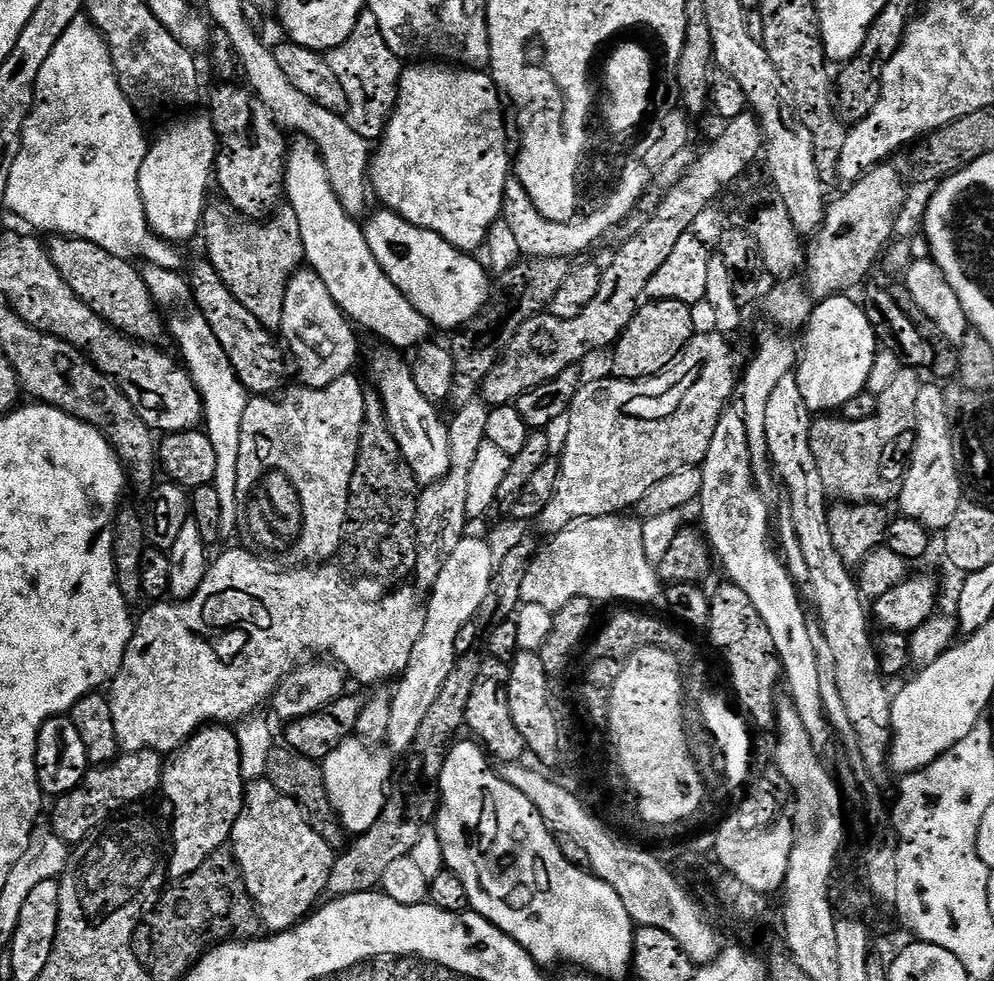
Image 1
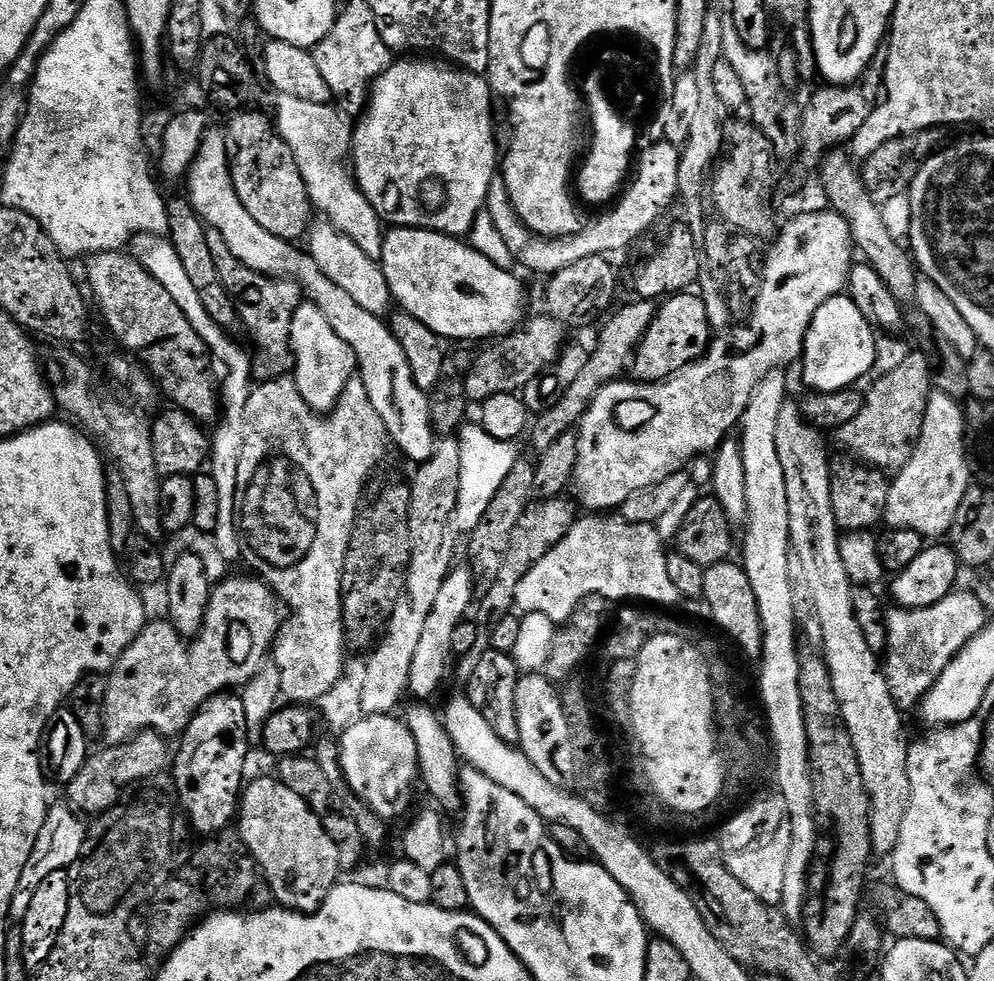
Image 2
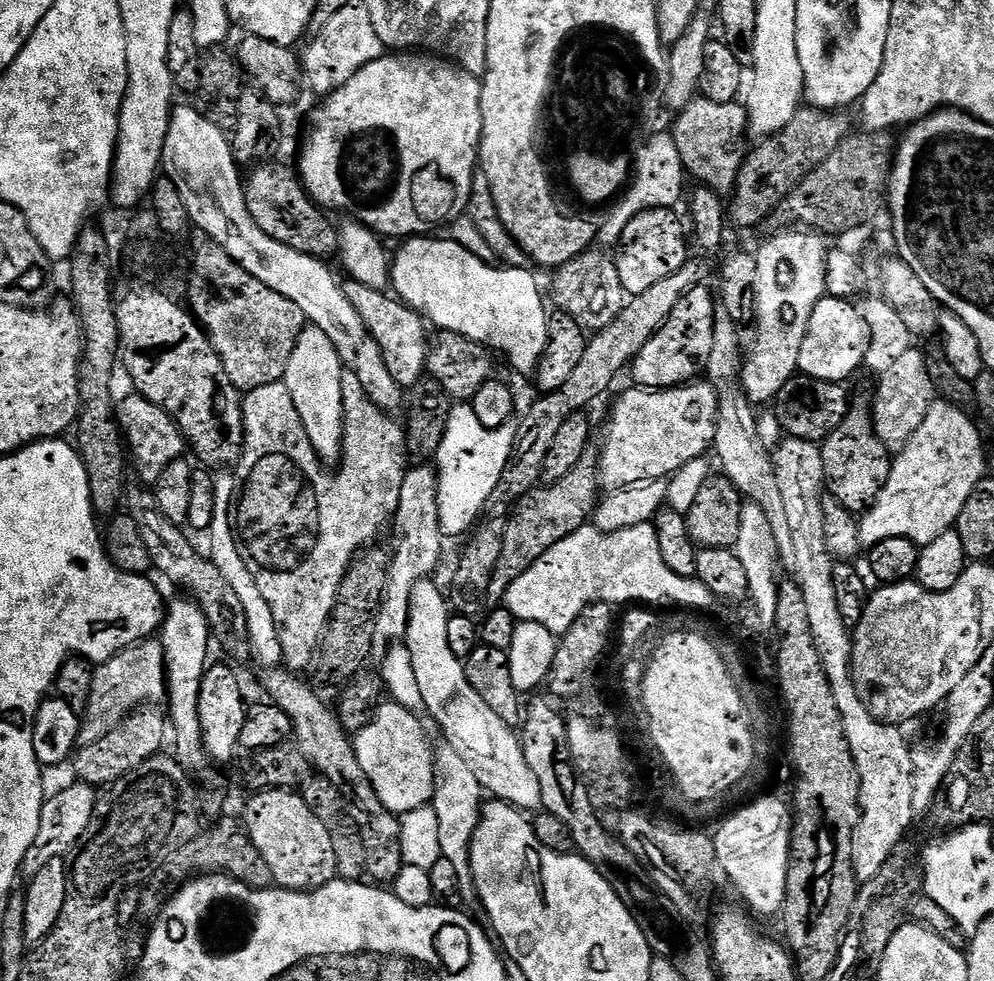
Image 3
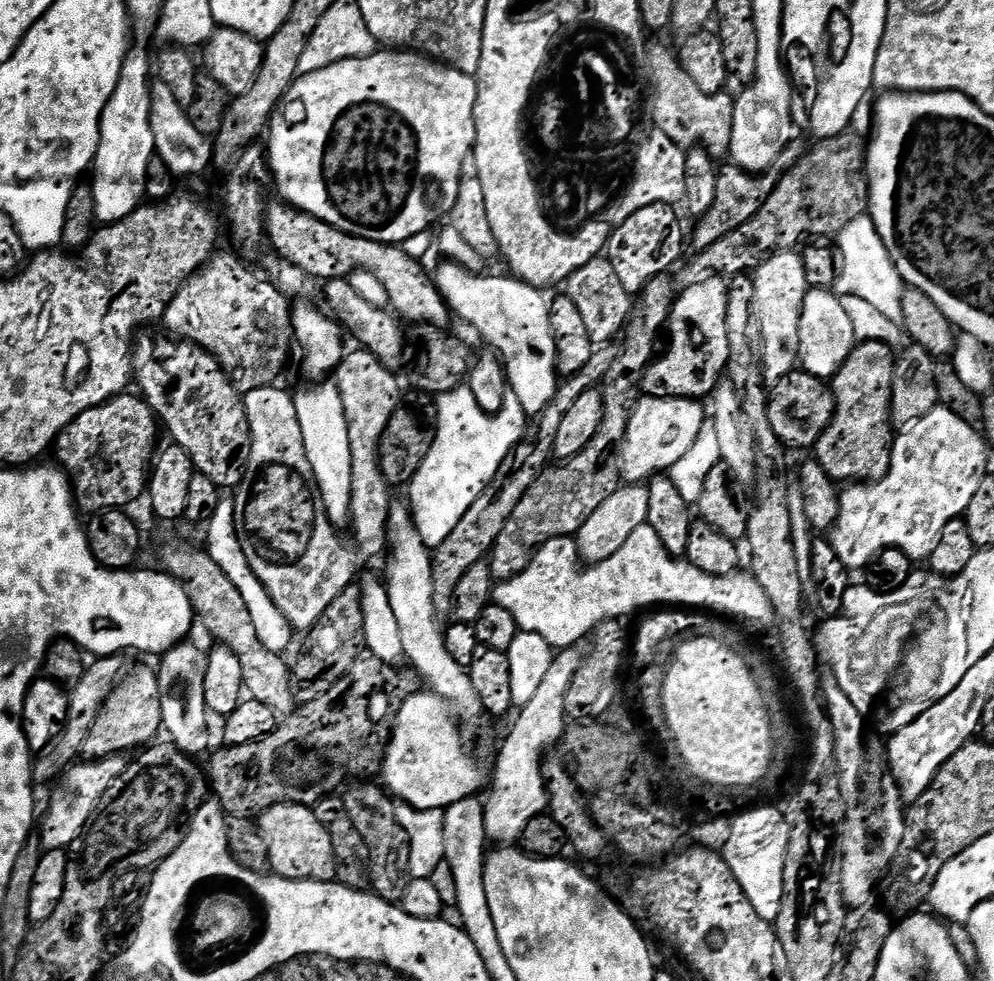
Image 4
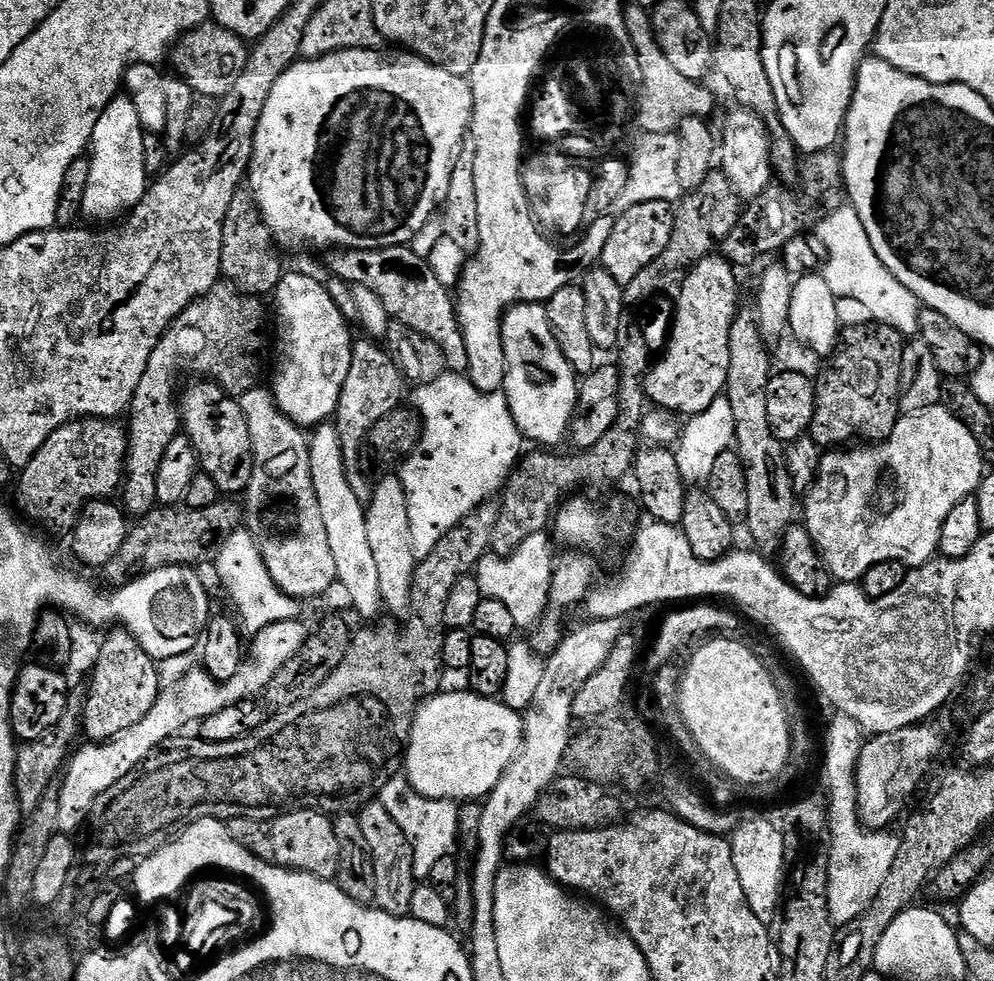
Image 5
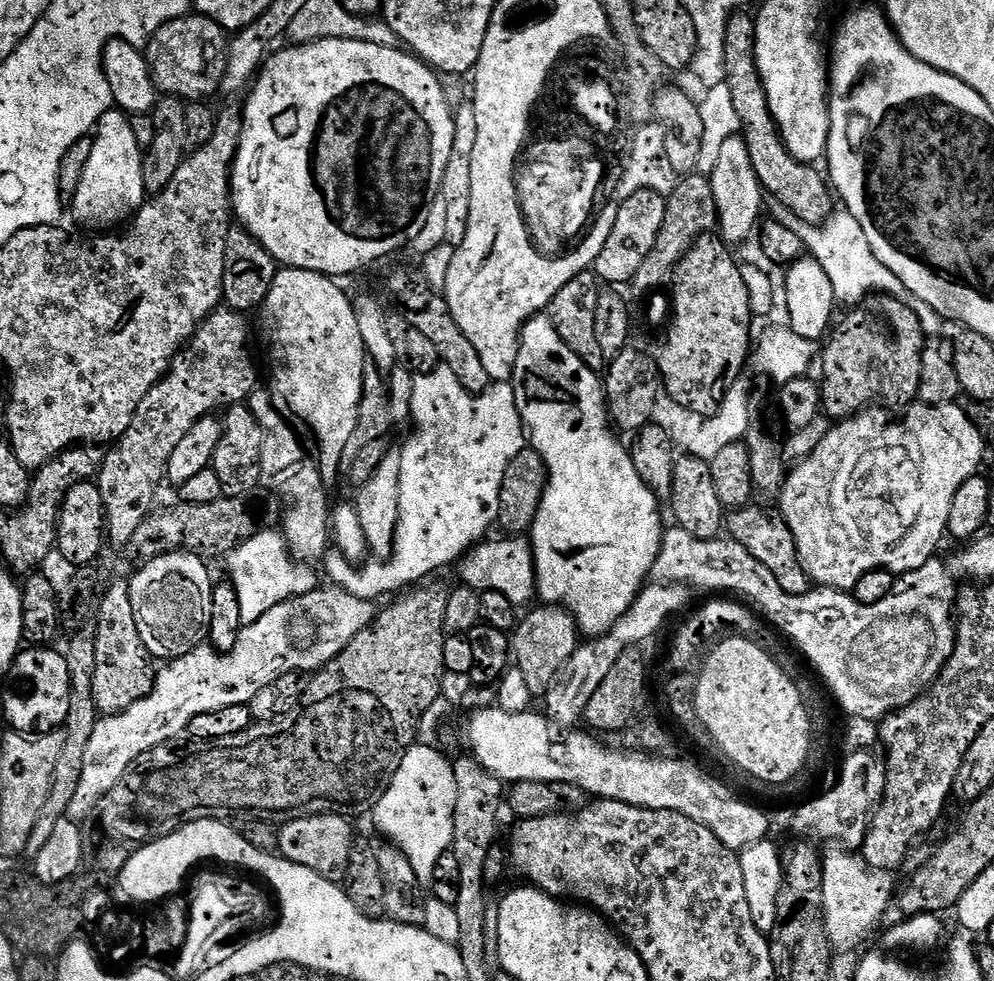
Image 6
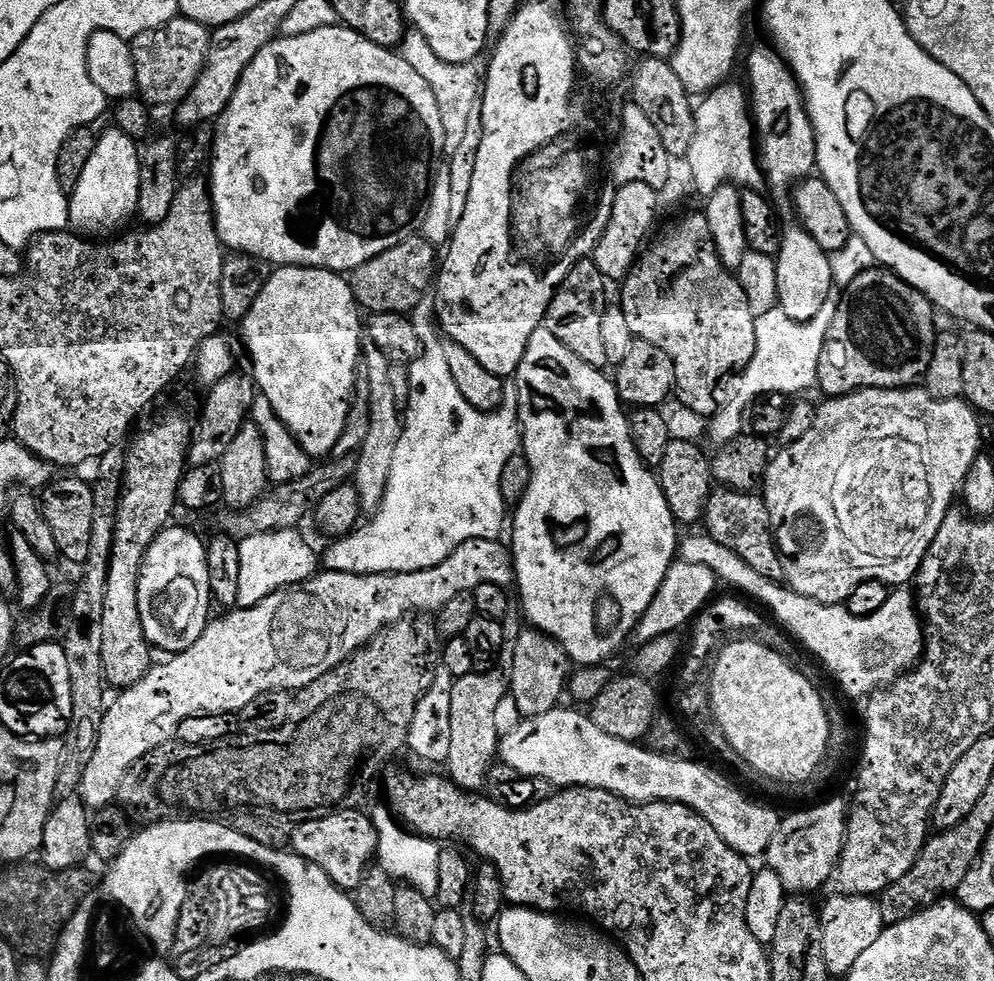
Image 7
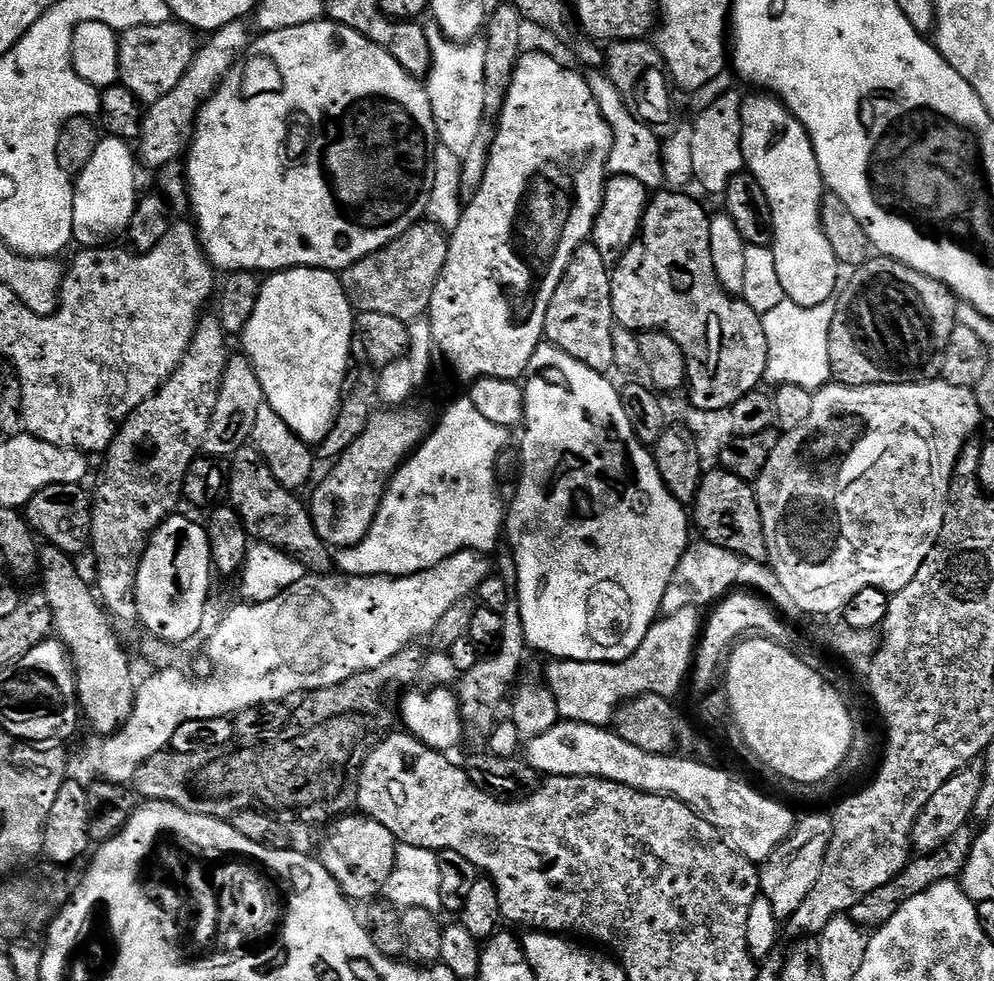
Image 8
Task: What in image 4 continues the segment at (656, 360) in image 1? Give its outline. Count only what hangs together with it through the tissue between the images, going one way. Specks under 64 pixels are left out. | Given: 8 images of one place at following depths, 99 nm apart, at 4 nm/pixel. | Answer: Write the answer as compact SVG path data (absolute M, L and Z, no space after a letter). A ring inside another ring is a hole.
M719 276L683 289L675 297L666 325L667 331L672 331L672 341L664 356L657 355L644 371L644 396L703 401L713 395L725 375L730 354L730 338L726 334L727 305L728 280Z

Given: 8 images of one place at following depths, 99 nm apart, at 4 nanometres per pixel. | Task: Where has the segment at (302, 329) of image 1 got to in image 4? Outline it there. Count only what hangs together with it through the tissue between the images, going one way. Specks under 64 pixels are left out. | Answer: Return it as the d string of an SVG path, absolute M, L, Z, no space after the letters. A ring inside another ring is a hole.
M335 383L316 384L305 392L296 392L298 426L302 426L302 442L306 446L306 458L310 458L310 470L314 470L314 482L322 498L322 506L337 526L351 521L351 482L354 480L350 430L343 412L342 394Z

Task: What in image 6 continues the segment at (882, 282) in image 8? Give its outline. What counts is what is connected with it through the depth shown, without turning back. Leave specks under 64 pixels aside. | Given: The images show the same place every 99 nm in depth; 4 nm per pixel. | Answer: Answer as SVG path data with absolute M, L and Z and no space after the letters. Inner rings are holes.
M881 294L869 295L849 312L822 348L824 381L818 387L823 415L839 422L873 406L907 409L920 395L926 337L919 318L905 301Z

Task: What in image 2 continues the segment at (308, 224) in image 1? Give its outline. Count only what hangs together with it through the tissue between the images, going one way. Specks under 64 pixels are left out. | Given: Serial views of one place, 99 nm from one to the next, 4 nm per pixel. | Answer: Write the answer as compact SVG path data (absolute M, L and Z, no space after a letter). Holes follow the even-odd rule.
M323 218L315 219L309 225L307 242L306 248L309 256L314 258L319 269L336 286L341 287L346 294L349 294L350 298L353 298L354 302L357 302L358 306L362 307L362 310L367 310L375 316L383 317L391 309L391 292L389 284L386 282L384 269L380 267L377 261L363 254L362 250L355 246L350 238L342 235L329 220Z

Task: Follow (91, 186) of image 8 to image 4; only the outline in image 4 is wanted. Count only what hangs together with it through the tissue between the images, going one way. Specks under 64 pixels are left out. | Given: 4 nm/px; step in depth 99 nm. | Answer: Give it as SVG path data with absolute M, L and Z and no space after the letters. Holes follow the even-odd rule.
M133 47L124 59L122 74L100 123L100 145L90 176L96 219L101 225L117 224L141 207L145 199L144 179L150 160L156 156L154 130L150 126L150 94L154 83L154 64L142 49Z

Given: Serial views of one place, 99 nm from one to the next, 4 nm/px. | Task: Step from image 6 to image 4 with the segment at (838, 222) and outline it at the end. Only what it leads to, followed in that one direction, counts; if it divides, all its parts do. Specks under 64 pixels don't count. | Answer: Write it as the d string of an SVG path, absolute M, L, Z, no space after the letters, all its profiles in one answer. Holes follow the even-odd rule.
M865 214L848 223L837 233L836 245L840 265L833 291L840 297L858 296L873 305L886 318L899 323L905 285L877 232L877 227L874 226L872 217Z

